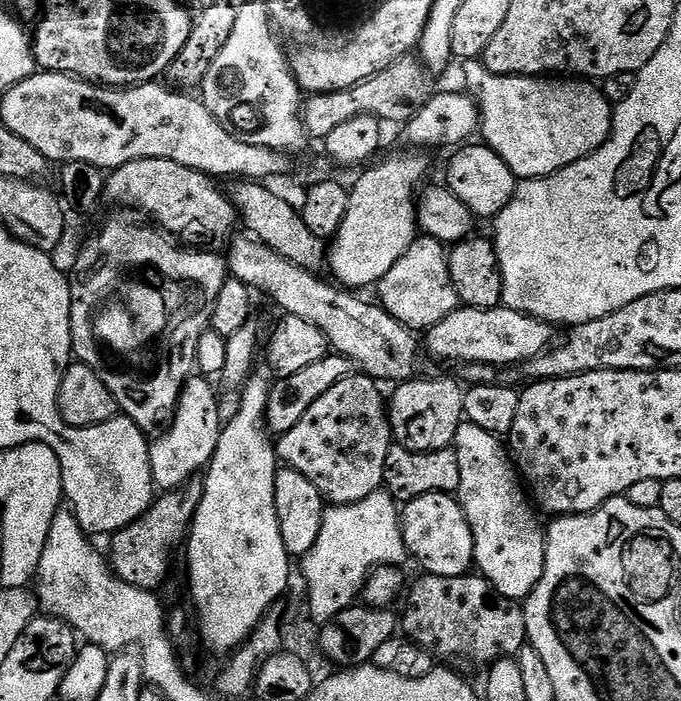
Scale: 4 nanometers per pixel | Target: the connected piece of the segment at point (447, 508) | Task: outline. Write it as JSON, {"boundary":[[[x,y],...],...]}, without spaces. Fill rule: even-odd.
{"boundary":[[[435,492],[407,501],[402,508],[400,529],[409,557],[413,561],[416,559],[427,575],[469,575],[475,558],[474,534],[455,495]]]}

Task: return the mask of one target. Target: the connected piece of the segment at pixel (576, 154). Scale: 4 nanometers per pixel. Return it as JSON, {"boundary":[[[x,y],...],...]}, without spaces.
{"boundary":[[[479,59],[463,61],[462,68],[464,68],[464,80],[473,88],[471,91],[474,93],[474,99],[480,106],[480,132],[482,133],[483,143],[494,149],[502,158],[502,162],[506,162],[506,166],[510,166],[510,170],[520,180],[552,176],[559,168],[565,168],[590,154],[594,154],[610,138],[614,106],[604,97],[603,91],[591,80],[583,78],[541,78],[539,76],[495,76],[484,69],[484,65]]]}

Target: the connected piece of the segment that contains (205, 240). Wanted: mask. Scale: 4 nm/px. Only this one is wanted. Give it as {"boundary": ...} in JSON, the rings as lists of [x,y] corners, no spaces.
{"boundary":[[[142,158],[126,162],[107,173],[104,199],[109,205],[121,204],[124,208],[137,208],[153,216],[157,220],[155,223],[169,237],[193,249],[216,250],[219,249],[220,240],[227,241],[233,235],[231,232],[236,224],[238,228],[233,197],[229,193],[227,196],[216,184],[219,183],[205,172],[190,170],[190,166],[170,162],[170,158]]]}

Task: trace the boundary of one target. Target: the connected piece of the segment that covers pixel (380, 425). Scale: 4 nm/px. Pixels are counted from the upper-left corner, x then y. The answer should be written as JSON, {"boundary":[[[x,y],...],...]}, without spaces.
{"boundary":[[[353,374],[322,394],[293,430],[277,439],[279,461],[305,474],[329,505],[350,505],[383,487],[386,456],[394,437],[379,388],[371,376]]]}

